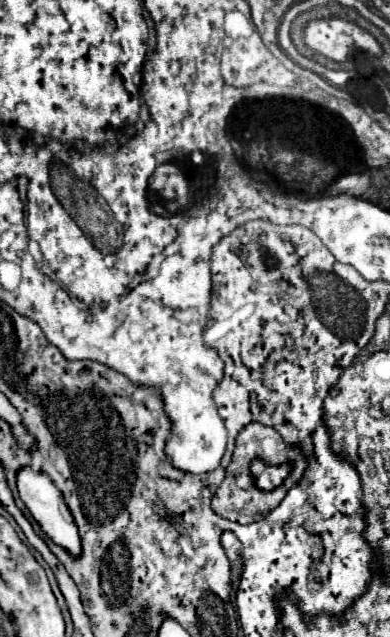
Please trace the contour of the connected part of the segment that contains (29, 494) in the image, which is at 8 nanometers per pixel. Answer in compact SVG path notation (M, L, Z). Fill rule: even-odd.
M23 467L17 475L17 487L19 487L19 497L21 501L27 505L29 513L35 517L35 521L39 523L39 527L43 529L43 533L59 547L67 549L71 553L71 557L79 559L81 555L81 537L79 537L79 529L73 521L73 515L69 511L69 507L65 505L65 499L61 497L61 491L53 485L53 481L49 481L49 477L45 477L45 473L35 473L31 467Z

